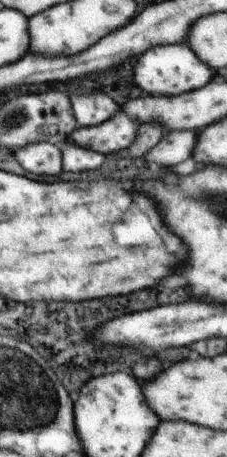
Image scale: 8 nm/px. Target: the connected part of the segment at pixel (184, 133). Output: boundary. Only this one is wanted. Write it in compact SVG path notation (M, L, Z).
M193 130L167 131L159 143L144 155L145 163L158 163L162 166L180 164L192 157L191 151L195 147L197 136Z

